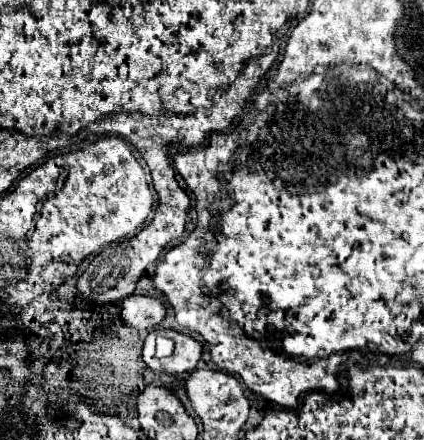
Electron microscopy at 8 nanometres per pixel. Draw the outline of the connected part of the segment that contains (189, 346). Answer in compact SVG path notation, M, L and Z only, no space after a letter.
M159 329L159 333L167 335L175 341L175 351L171 357L159 359L157 363L149 363L149 367L153 371L163 371L169 375L181 375L181 373L193 371L203 355L203 345L197 339L193 339L191 335L179 333L175 329Z

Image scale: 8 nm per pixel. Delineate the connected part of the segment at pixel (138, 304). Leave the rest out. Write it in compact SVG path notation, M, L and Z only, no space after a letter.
M129 295L123 299L123 311L119 317L137 331L151 331L165 319L165 305L155 297Z

